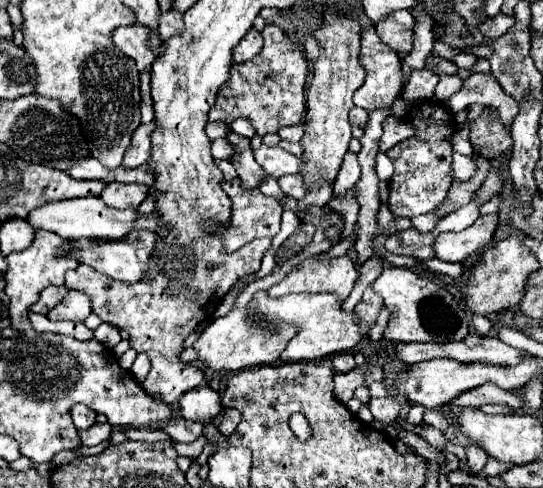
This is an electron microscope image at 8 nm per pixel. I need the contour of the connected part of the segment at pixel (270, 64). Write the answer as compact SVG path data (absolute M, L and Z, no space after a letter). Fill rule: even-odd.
M268 23L262 31L262 51L246 63L232 65L230 81L218 91L216 101L210 109L210 121L230 123L236 117L252 121L258 135L278 133L280 127L298 125L304 119L304 79L308 63L300 47L296 47L282 29Z

